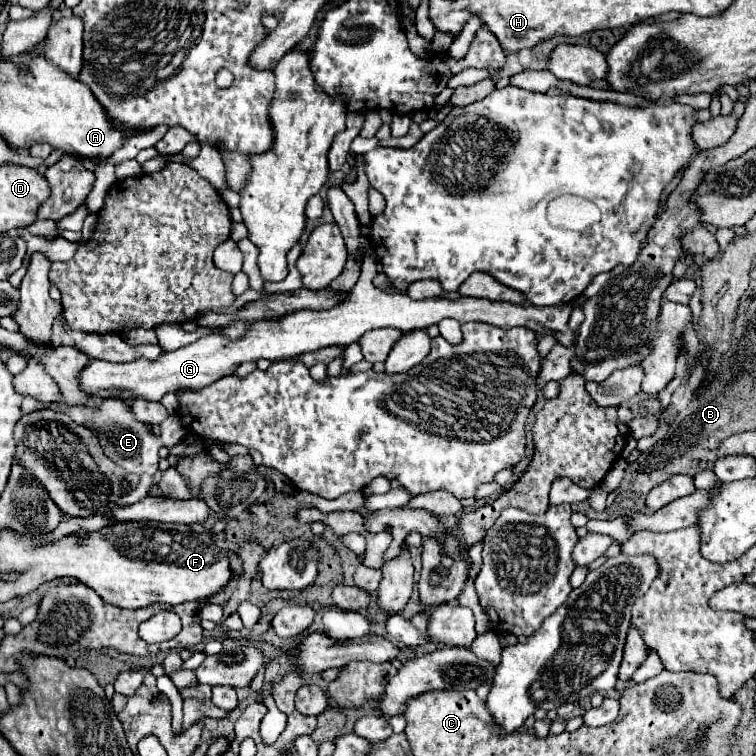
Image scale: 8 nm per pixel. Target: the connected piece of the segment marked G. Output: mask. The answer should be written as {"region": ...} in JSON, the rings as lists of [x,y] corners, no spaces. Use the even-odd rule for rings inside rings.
{"region":[[[373,248],[365,250],[361,276],[357,284],[351,288],[349,296],[331,310],[297,310],[295,314],[287,314],[277,320],[263,320],[255,322],[251,330],[239,340],[229,342],[219,334],[211,334],[207,338],[201,338],[189,346],[177,348],[173,352],[163,352],[157,360],[139,358],[129,364],[115,364],[107,360],[89,360],[89,364],[79,372],[79,388],[93,396],[99,390],[125,390],[131,392],[133,398],[145,398],[145,400],[161,400],[169,392],[179,390],[201,390],[203,386],[209,386],[229,374],[233,374],[241,364],[245,362],[257,362],[261,358],[267,358],[271,362],[275,360],[291,360],[305,352],[315,352],[327,346],[349,346],[353,342],[359,342],[359,338],[377,328],[399,328],[403,332],[413,332],[419,328],[429,328],[431,324],[441,322],[443,318],[455,318],[461,324],[465,322],[489,322],[499,328],[513,328],[513,326],[525,326],[535,330],[537,334],[553,334],[563,346],[571,346],[575,340],[575,332],[569,330],[567,320],[571,314],[571,306],[517,306],[511,302],[493,302],[483,298],[471,298],[461,296],[457,300],[449,298],[423,298],[413,300],[407,294],[387,294],[373,286],[373,278],[377,274],[377,254]]]}

